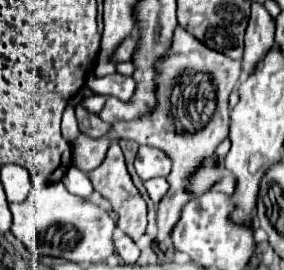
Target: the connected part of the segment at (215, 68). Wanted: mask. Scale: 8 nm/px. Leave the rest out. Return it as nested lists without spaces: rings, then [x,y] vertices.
[[[177,25],[173,33],[171,47],[165,57],[161,57],[155,63],[155,95],[157,95],[157,107],[151,113],[145,113],[139,119],[133,121],[118,121],[111,130],[101,139],[91,139],[87,135],[79,135],[79,139],[73,143],[75,147],[75,163],[81,171],[89,173],[93,171],[101,161],[105,159],[111,143],[119,139],[137,141],[139,145],[151,145],[167,153],[167,157],[173,161],[173,175],[167,177],[169,191],[165,199],[159,203],[157,211],[157,241],[159,247],[165,249],[169,235],[179,221],[183,205],[191,199],[191,193],[187,191],[187,181],[195,173],[195,169],[215,153],[219,143],[227,137],[229,131],[229,95],[233,87],[239,81],[241,75],[241,63],[205,47],[199,39],[195,39],[185,27]]]

